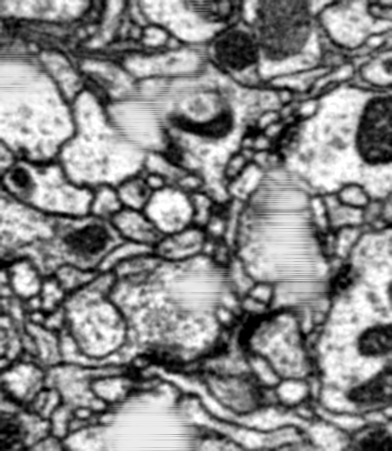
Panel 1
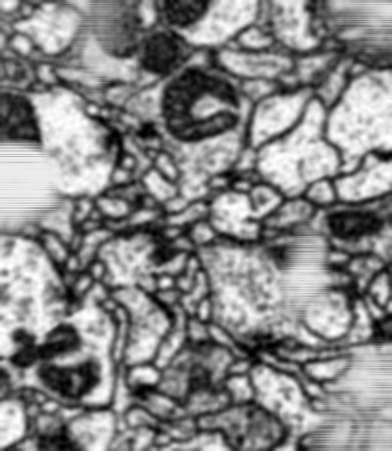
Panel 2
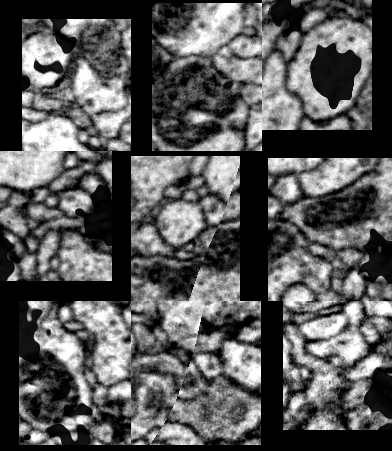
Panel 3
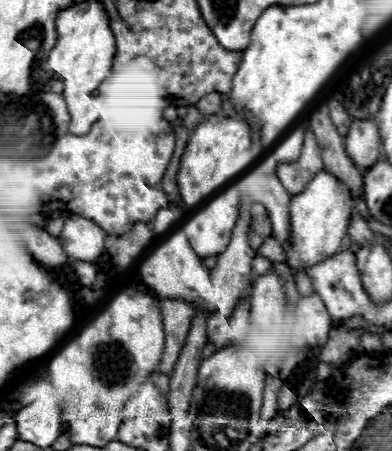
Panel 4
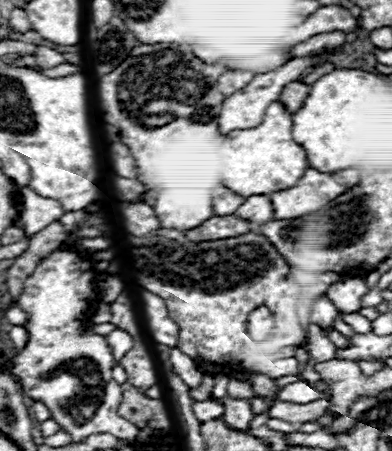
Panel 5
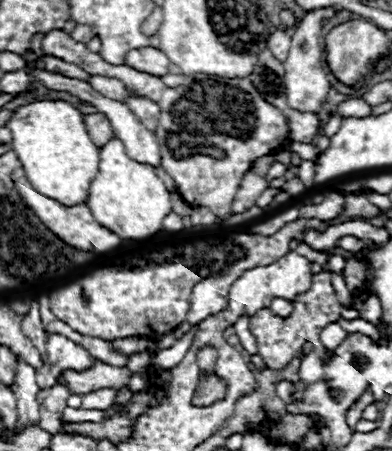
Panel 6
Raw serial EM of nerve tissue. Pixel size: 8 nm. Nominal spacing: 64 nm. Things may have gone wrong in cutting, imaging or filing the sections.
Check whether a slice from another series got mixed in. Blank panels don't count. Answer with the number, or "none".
4

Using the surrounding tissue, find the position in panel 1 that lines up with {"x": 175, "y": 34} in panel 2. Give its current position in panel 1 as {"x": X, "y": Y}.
{"x": 225, "y": 33}

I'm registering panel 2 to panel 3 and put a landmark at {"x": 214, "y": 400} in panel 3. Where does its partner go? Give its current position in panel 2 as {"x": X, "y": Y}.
{"x": 245, "y": 420}

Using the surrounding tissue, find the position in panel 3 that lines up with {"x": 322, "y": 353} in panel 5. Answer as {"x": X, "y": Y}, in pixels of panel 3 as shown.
{"x": 372, "y": 305}

